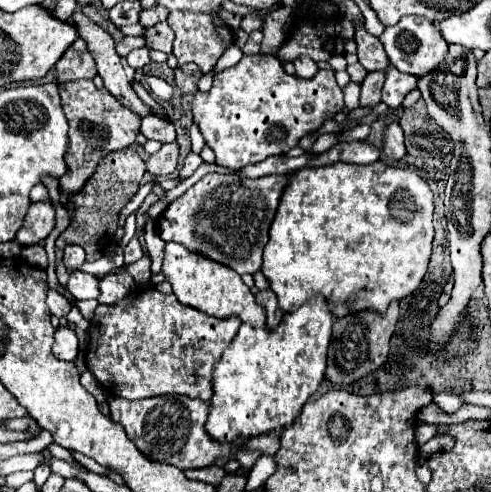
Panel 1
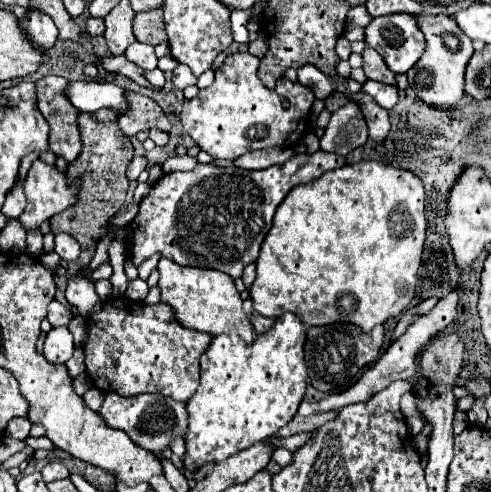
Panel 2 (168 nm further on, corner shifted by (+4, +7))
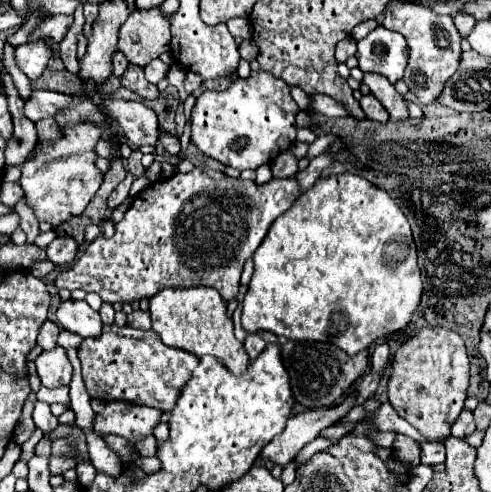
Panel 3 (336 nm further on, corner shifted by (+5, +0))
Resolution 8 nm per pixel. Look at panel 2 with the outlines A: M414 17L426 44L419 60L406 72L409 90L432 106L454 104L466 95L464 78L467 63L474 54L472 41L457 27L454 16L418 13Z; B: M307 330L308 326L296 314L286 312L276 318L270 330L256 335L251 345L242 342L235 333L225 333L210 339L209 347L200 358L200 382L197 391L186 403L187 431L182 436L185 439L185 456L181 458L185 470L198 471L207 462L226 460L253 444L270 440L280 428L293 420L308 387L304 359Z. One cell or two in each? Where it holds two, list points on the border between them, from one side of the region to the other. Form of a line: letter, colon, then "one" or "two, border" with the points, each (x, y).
A: one
B: one

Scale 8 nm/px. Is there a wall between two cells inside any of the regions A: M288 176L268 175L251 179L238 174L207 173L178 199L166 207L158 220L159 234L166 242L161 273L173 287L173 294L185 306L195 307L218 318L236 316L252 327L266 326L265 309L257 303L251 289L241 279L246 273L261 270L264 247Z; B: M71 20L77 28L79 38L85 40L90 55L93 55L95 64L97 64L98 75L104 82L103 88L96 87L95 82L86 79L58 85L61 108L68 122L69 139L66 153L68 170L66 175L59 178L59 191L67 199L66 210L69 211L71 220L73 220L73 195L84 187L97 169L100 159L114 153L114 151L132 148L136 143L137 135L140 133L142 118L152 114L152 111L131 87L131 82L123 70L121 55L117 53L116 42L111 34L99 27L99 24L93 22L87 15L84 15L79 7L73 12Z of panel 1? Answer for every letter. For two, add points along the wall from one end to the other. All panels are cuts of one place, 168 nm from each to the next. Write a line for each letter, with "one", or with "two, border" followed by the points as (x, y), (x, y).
A: two, border (166, 242), (180, 242), (184, 246), (196, 250), (214, 261), (230, 266), (241, 275)
B: two, border (104, 86), (106, 90), (141, 118)

